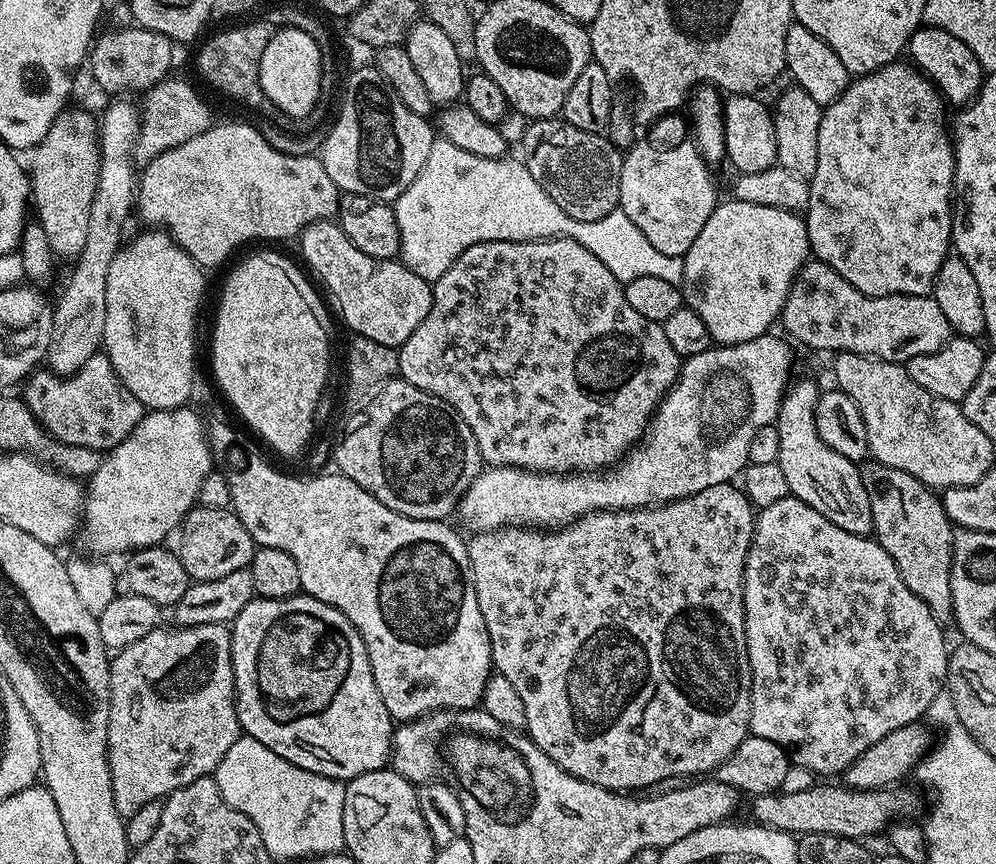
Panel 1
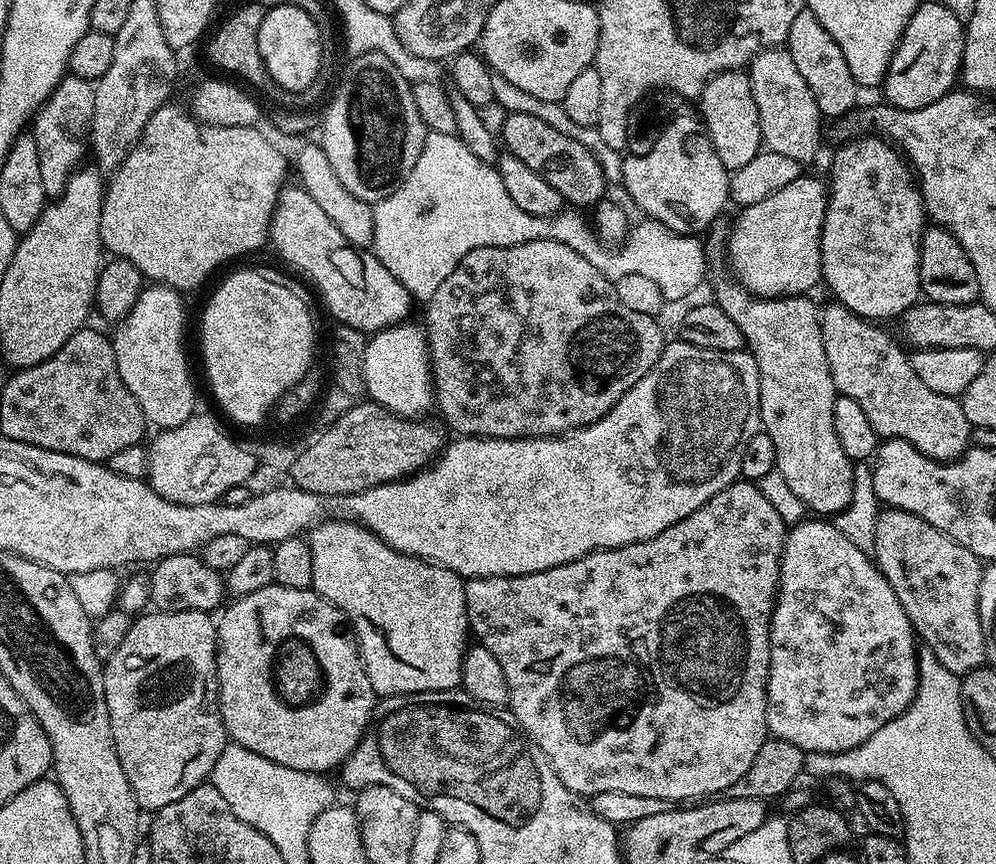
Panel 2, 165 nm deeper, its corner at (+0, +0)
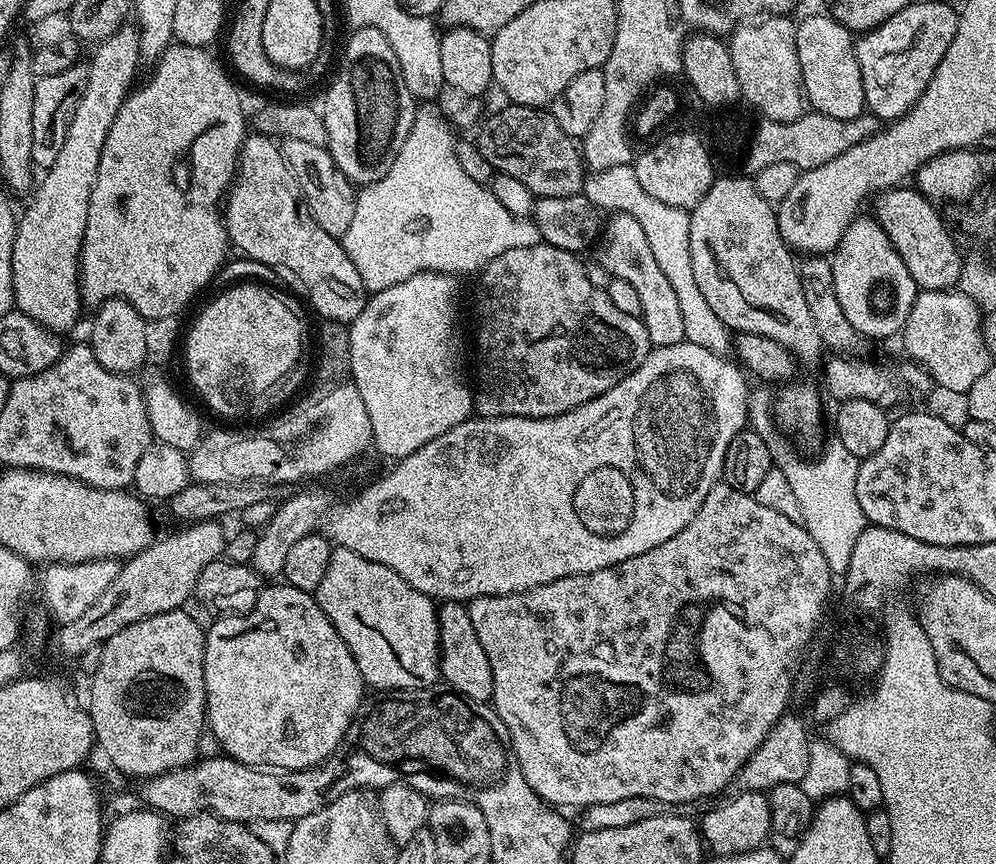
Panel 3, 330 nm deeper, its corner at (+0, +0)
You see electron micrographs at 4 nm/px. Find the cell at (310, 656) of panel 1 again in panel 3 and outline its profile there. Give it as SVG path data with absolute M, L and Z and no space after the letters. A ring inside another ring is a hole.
M276 582L273 588L265 587L255 597L256 605L249 610L245 616L224 616L212 624L212 629L207 629L204 638L204 685L206 686L206 724L218 738L221 749L231 759L238 760L242 764L251 764L257 768L279 770L282 768L312 768L320 764L333 752L344 740L353 718L359 712L361 704L365 703L366 685L364 675L358 670L346 642L338 634L338 630L326 618L326 614L320 609L320 604L315 595L310 592L303 592L287 582Z

